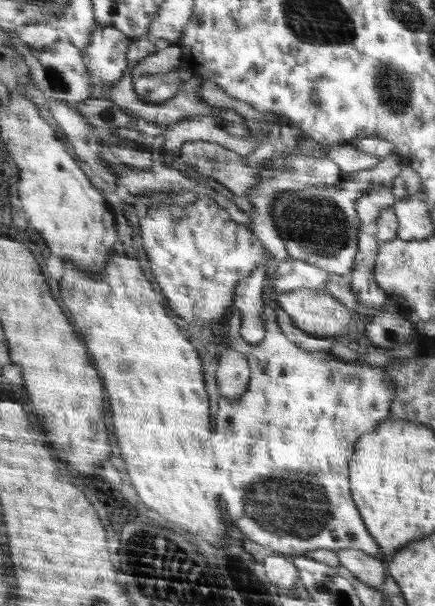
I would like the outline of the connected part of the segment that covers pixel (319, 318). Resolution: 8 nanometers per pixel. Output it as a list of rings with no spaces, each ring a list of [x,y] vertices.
[[[299,289],[274,296],[274,300],[281,307],[282,313],[286,313],[291,317],[293,324],[297,328],[317,337],[332,337],[336,340],[345,340],[347,324],[355,319],[353,311],[347,309],[339,300],[324,292],[323,289]]]

